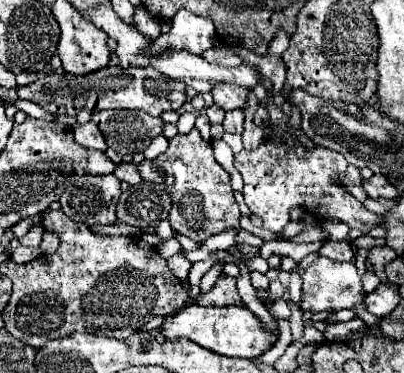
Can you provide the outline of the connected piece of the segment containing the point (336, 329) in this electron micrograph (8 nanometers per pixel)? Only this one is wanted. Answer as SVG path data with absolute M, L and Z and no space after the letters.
M354 317L344 323L332 323L330 327L326 327L324 337L326 337L326 341L346 341L346 337L350 333L356 333L360 329L366 329L366 323L360 317Z

